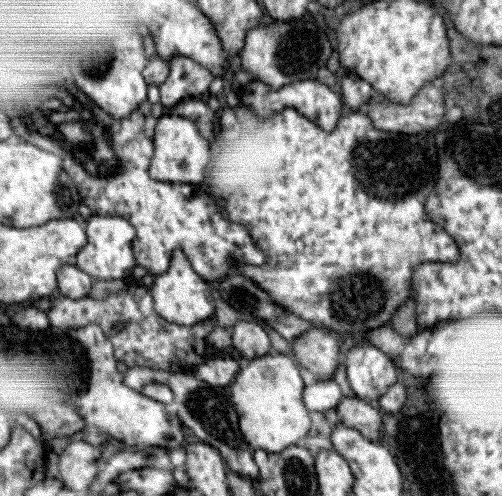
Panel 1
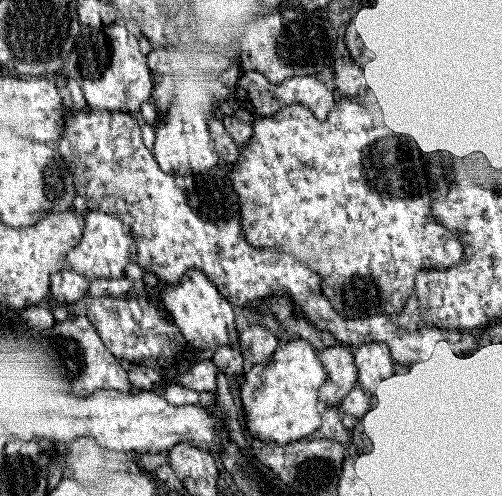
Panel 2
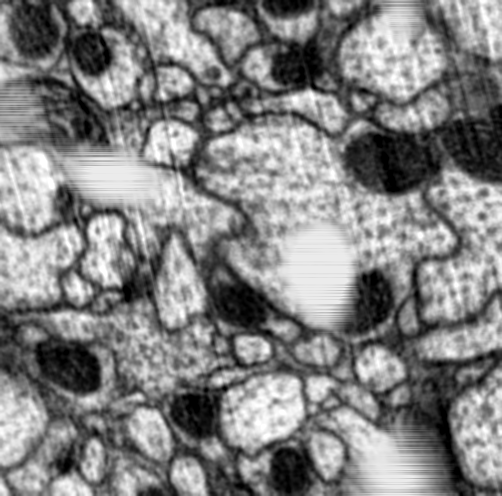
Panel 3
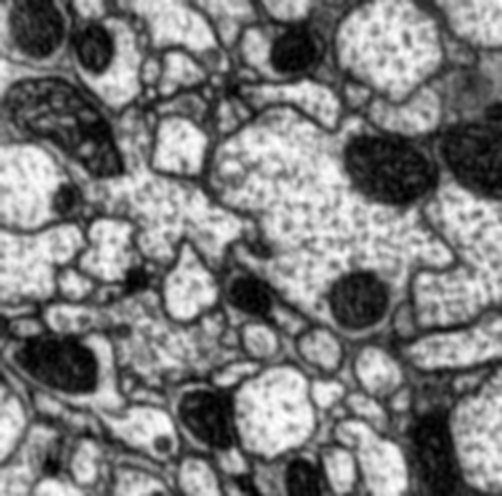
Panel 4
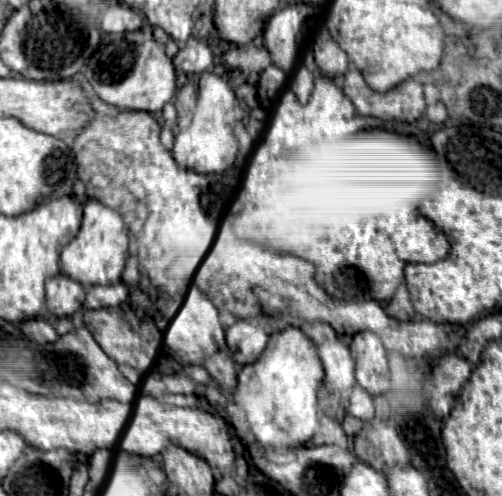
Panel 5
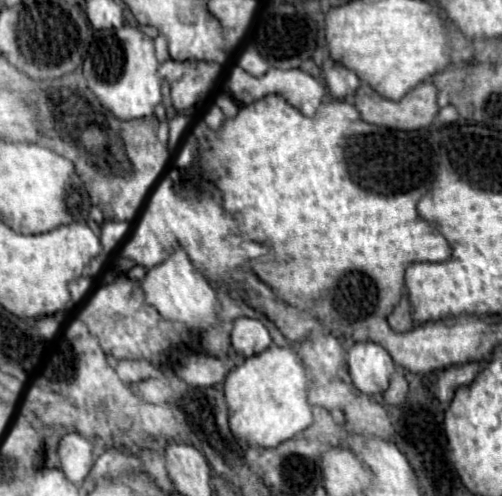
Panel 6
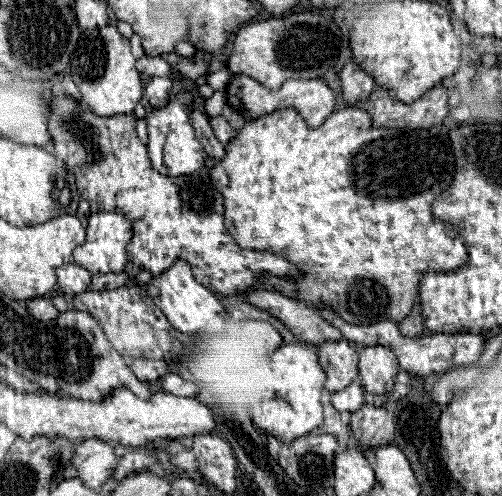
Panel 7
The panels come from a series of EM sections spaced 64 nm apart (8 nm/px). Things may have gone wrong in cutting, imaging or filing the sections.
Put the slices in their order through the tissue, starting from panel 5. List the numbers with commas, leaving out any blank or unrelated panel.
5, 2, 7, 6, 1, 4, 3

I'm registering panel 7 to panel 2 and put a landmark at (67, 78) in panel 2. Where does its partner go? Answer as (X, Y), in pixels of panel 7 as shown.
(68, 83)

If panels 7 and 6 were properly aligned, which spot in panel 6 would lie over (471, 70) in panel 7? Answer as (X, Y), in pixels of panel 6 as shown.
(462, 68)

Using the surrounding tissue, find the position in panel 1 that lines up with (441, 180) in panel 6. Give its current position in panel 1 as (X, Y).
(448, 177)

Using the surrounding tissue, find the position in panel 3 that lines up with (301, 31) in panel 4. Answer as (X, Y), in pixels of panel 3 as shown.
(305, 45)

